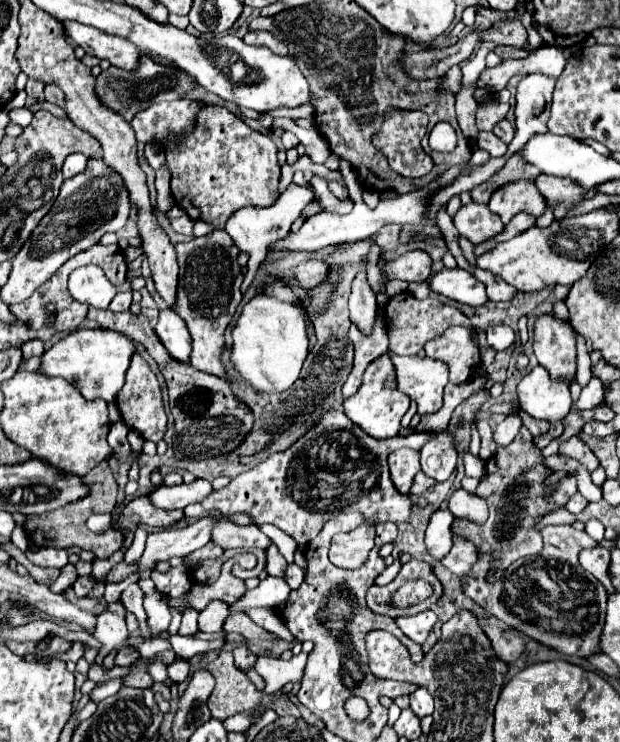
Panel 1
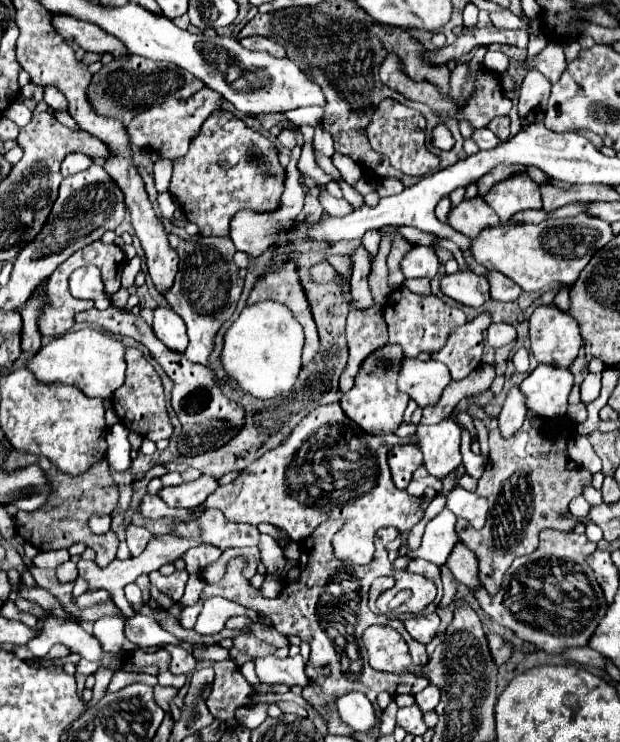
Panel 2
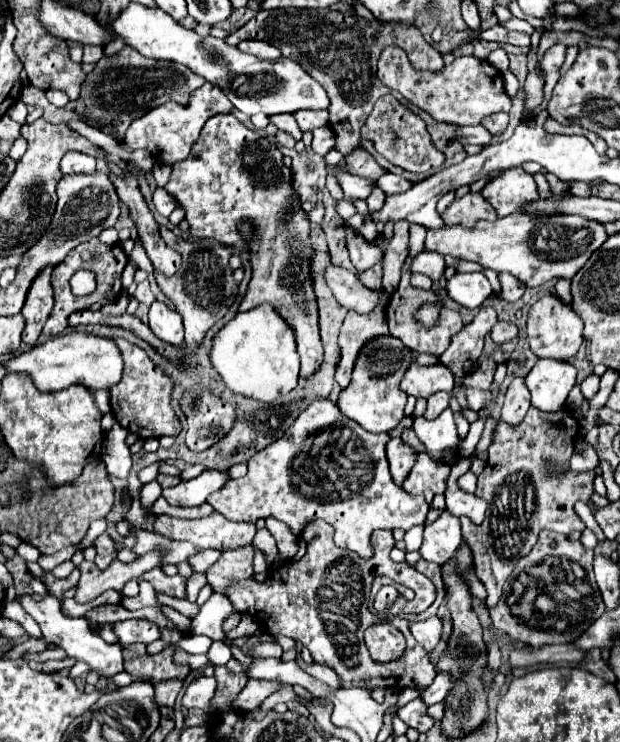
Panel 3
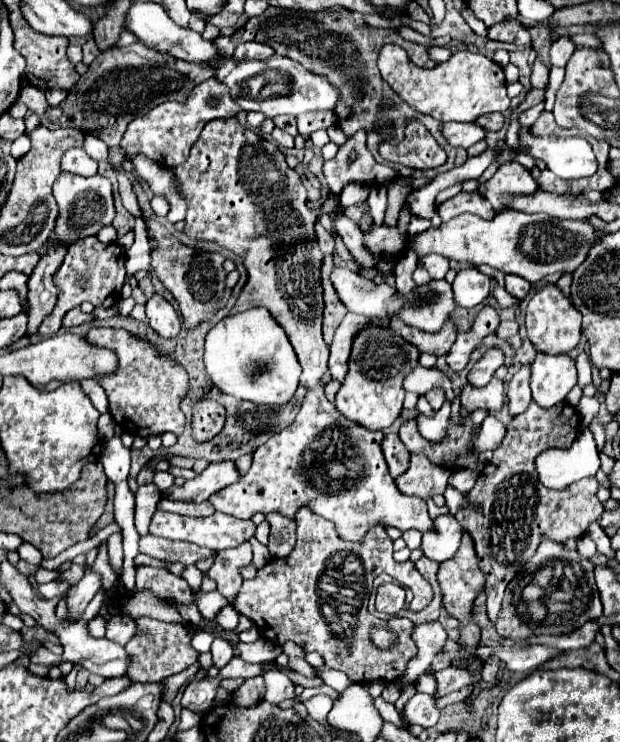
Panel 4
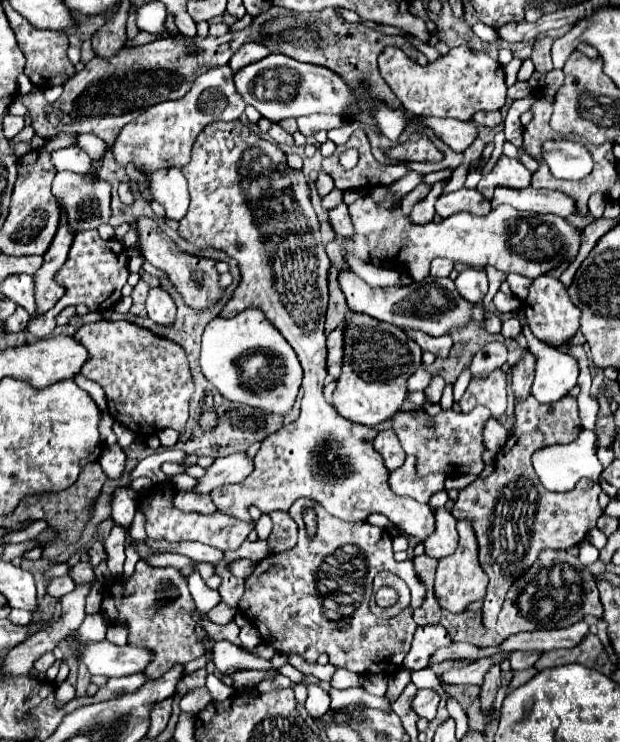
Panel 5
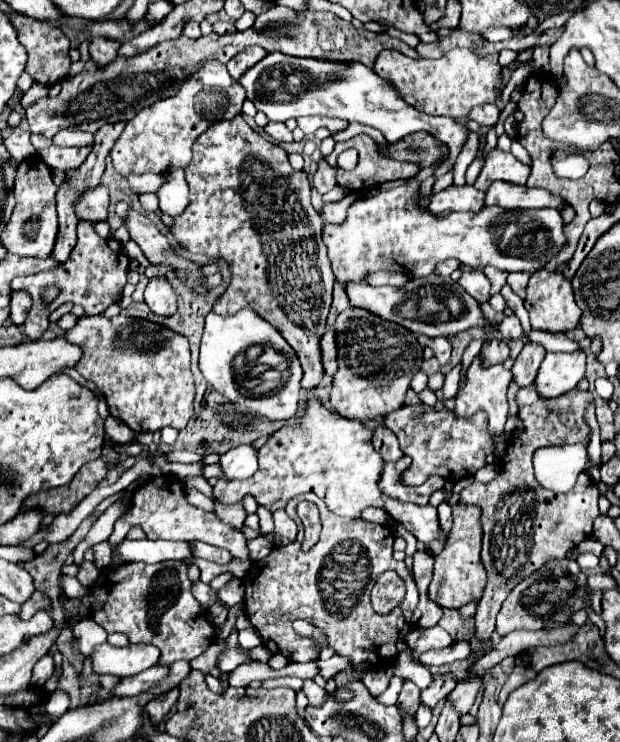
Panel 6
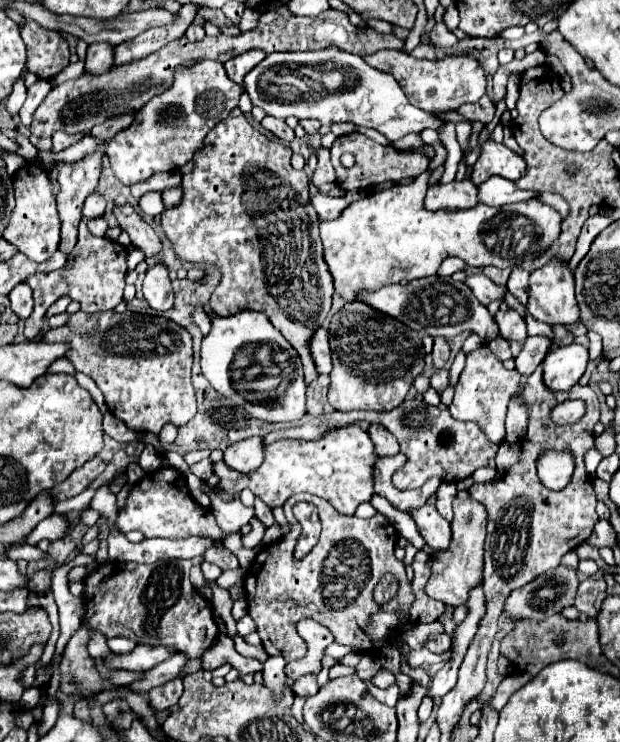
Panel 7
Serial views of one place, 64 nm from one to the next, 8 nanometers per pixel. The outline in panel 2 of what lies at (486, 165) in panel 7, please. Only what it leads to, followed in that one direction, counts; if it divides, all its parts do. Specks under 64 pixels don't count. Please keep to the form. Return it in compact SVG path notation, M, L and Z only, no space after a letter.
M524 172L502 180L502 184L494 184L484 200L494 208L500 222L508 222L516 212L526 208L542 208L538 184Z

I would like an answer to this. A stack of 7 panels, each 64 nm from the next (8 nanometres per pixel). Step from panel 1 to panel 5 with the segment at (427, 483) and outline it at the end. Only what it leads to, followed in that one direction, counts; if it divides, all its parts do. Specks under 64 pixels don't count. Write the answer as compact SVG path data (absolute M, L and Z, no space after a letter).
M406 456L402 468L390 470L388 484L394 494L404 494L404 496L416 498L422 504L428 504L430 496L444 488L446 476L444 476L444 472L436 472L436 474L418 478L414 472L414 462L416 462L414 456Z

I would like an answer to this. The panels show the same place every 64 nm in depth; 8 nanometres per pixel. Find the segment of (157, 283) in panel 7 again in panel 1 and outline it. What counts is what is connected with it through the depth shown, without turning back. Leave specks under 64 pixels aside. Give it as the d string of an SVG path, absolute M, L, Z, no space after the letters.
M170 308L160 310L156 334L172 358L188 362L188 358L190 358L190 334L188 334L186 322L174 310L170 310Z

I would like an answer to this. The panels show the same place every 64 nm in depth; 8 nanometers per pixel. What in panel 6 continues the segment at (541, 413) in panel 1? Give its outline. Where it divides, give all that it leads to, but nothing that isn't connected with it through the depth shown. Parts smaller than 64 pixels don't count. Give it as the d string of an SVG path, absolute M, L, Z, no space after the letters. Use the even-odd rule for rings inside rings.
M505 284L500 291L500 294L506 300L507 306L511 308L519 318L521 326L524 330L524 335L528 337L532 327L530 324L529 314L524 307L524 301L516 295L508 284ZM546 352L546 358L538 370L536 386L542 398L560 396L584 378L586 374L586 354L576 352Z

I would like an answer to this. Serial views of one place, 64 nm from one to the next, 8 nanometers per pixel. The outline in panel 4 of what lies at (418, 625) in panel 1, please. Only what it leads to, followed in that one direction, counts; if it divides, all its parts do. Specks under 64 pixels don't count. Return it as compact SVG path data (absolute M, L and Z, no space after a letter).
M428 622L428 624L420 624L414 628L412 632L412 640L418 648L416 656L406 664L406 672L402 674L402 680L398 684L394 684L398 690L404 688L406 684L414 684L414 680L426 672L426 668L430 668L434 656L444 648L446 644L446 630L442 628L440 622Z

